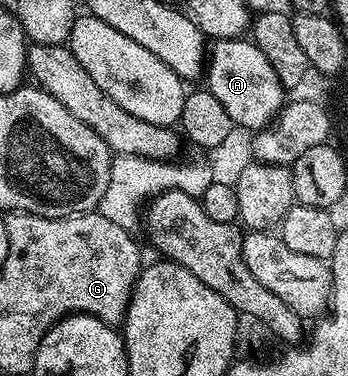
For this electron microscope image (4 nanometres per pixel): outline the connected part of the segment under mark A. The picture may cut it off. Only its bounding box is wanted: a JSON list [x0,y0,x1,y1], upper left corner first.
[203,38,287,133]

